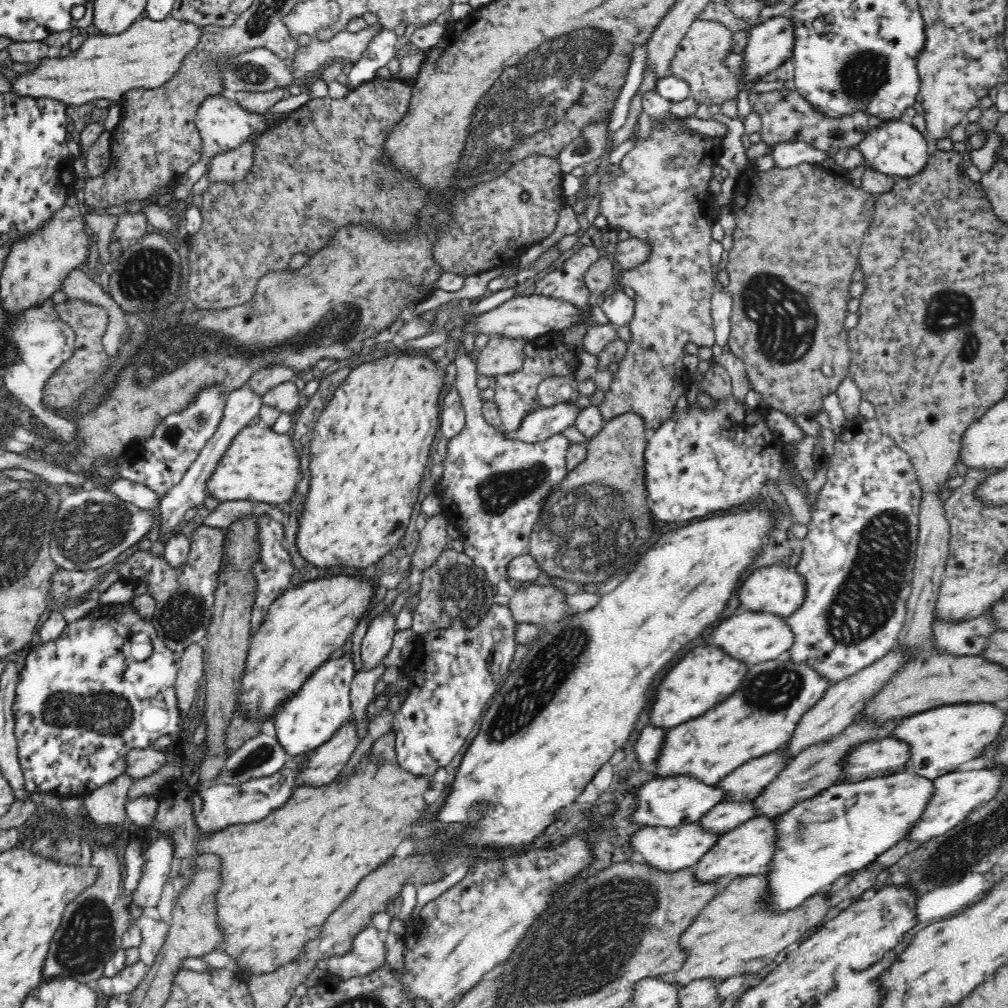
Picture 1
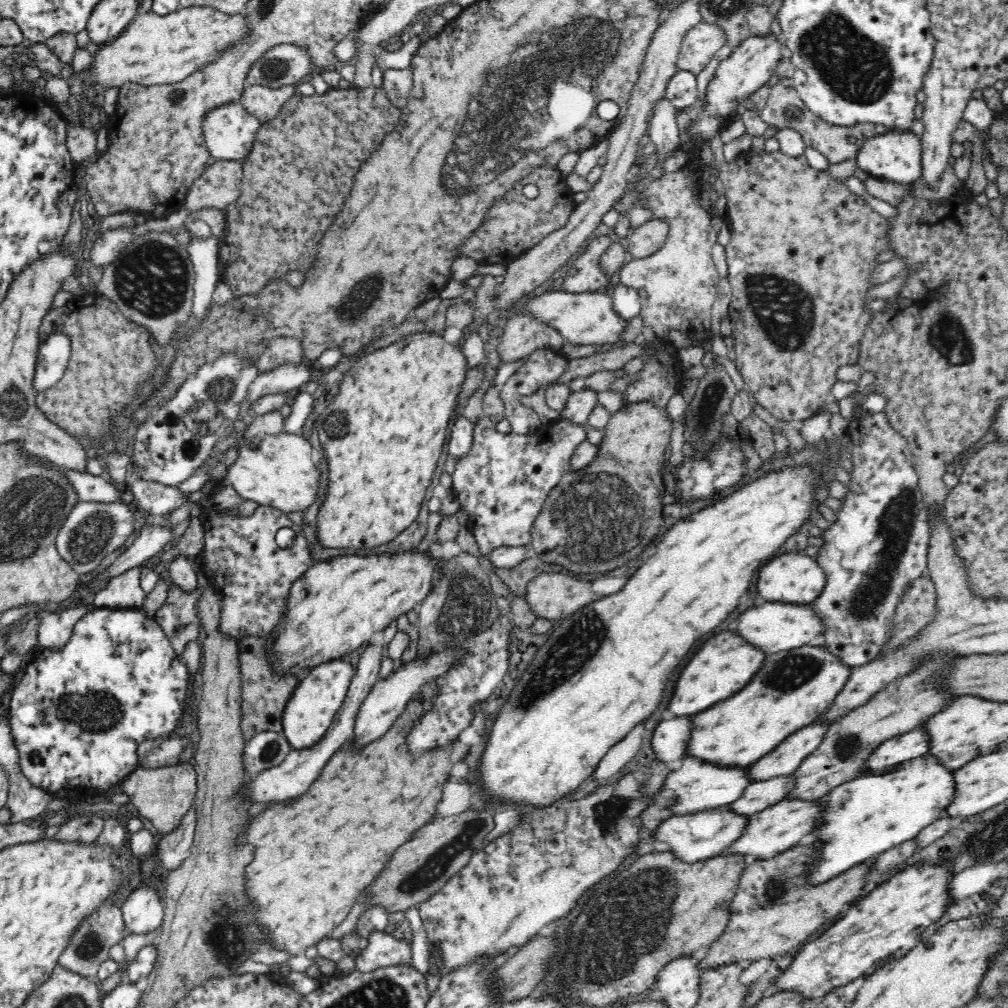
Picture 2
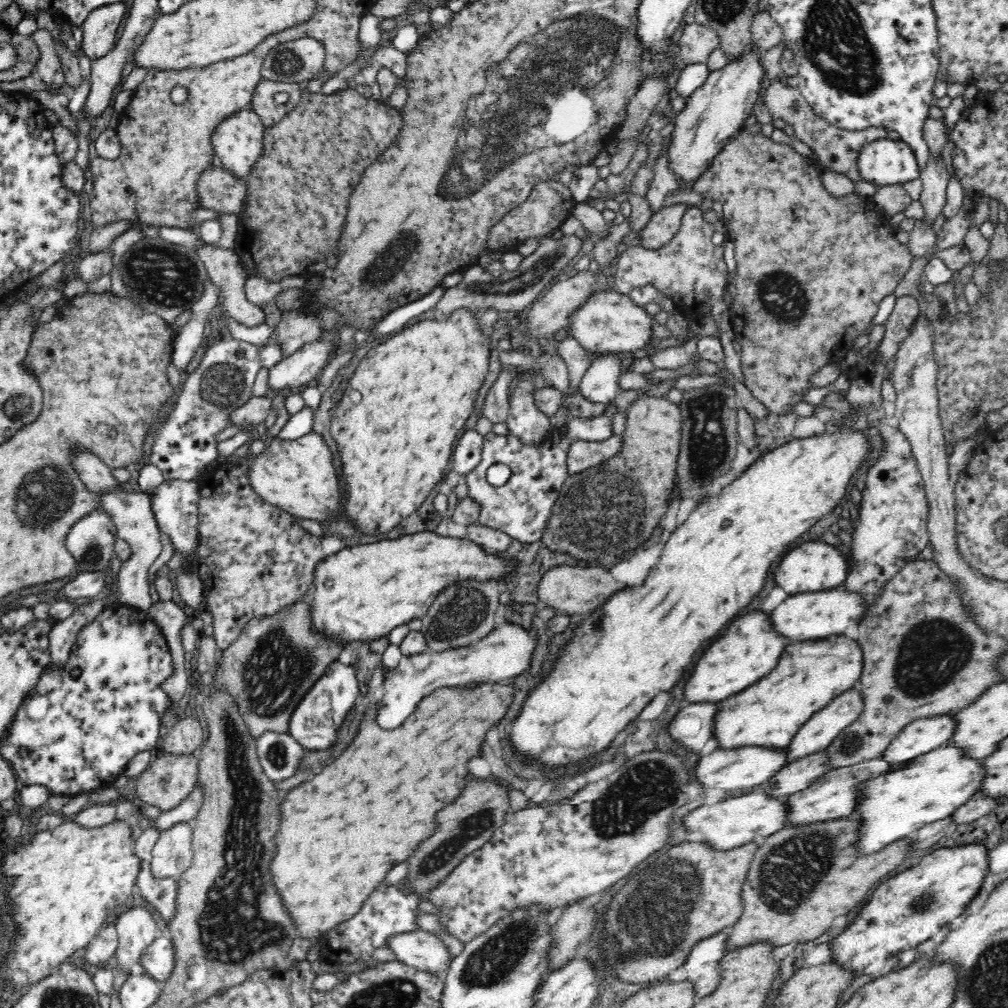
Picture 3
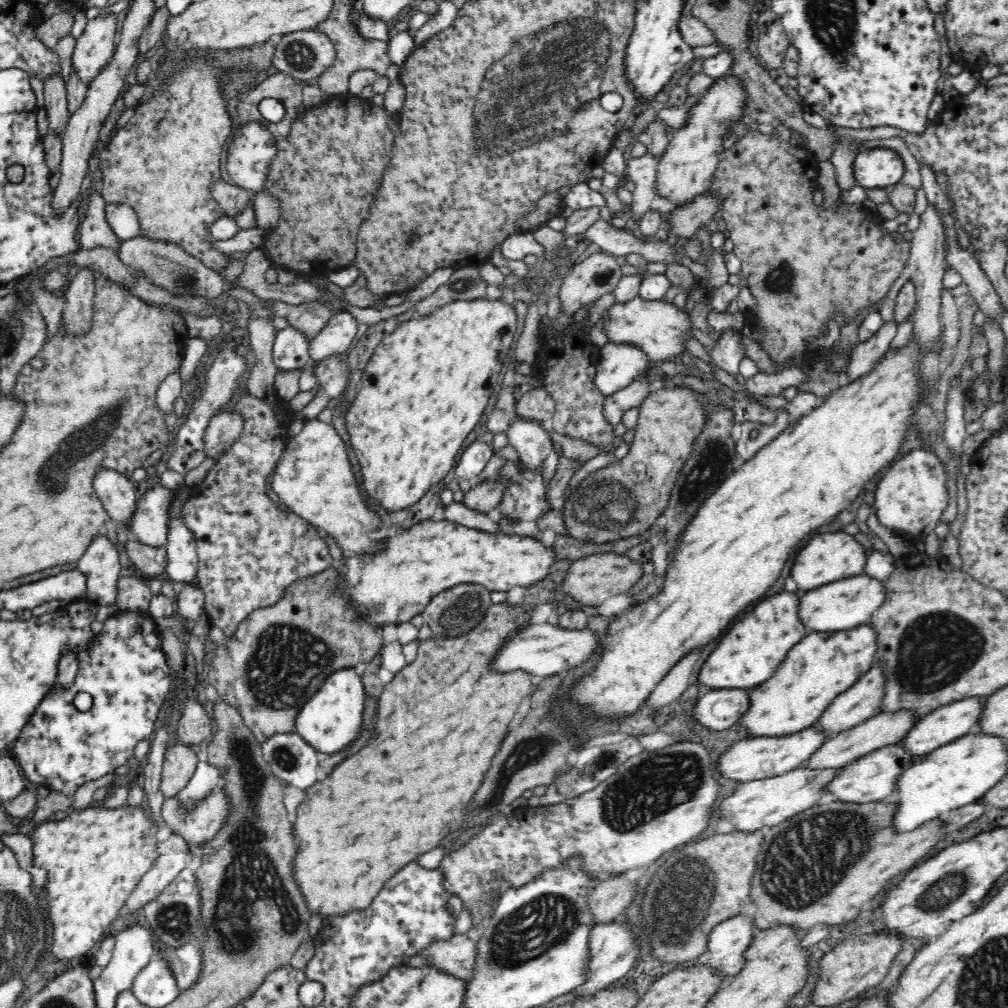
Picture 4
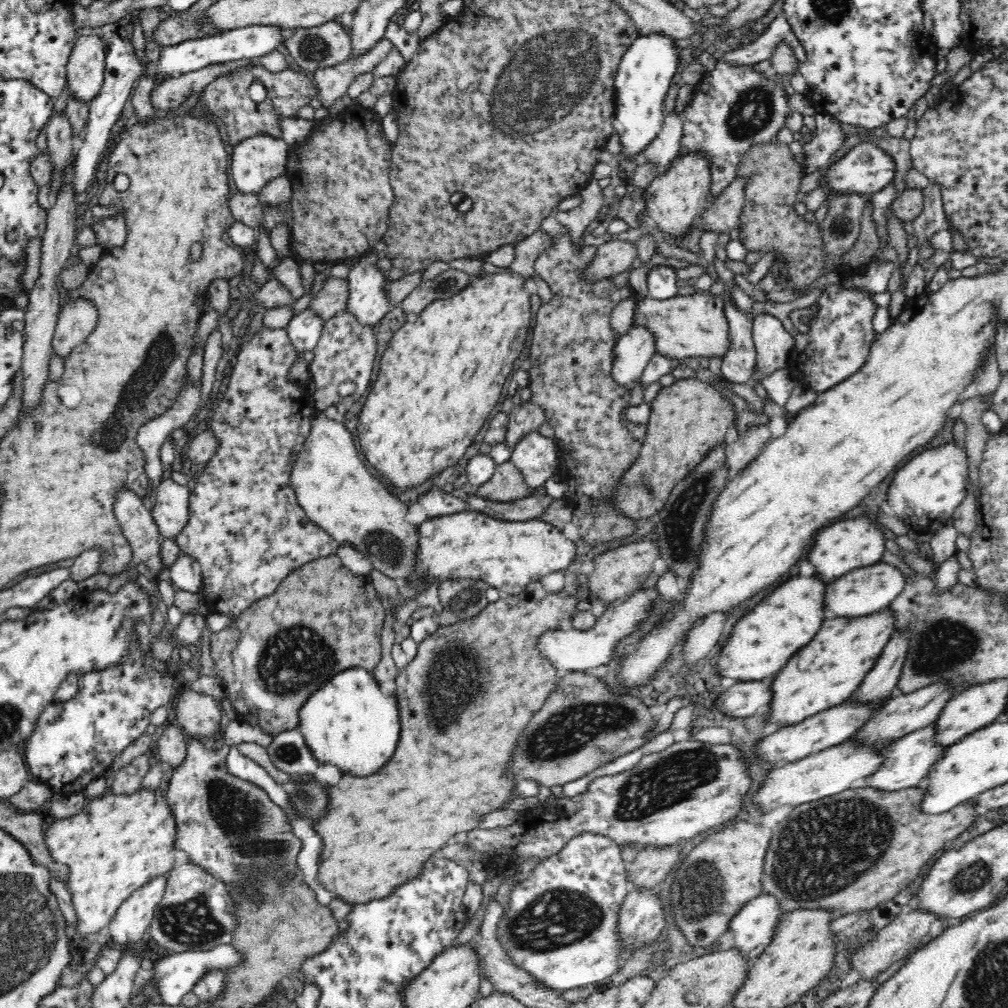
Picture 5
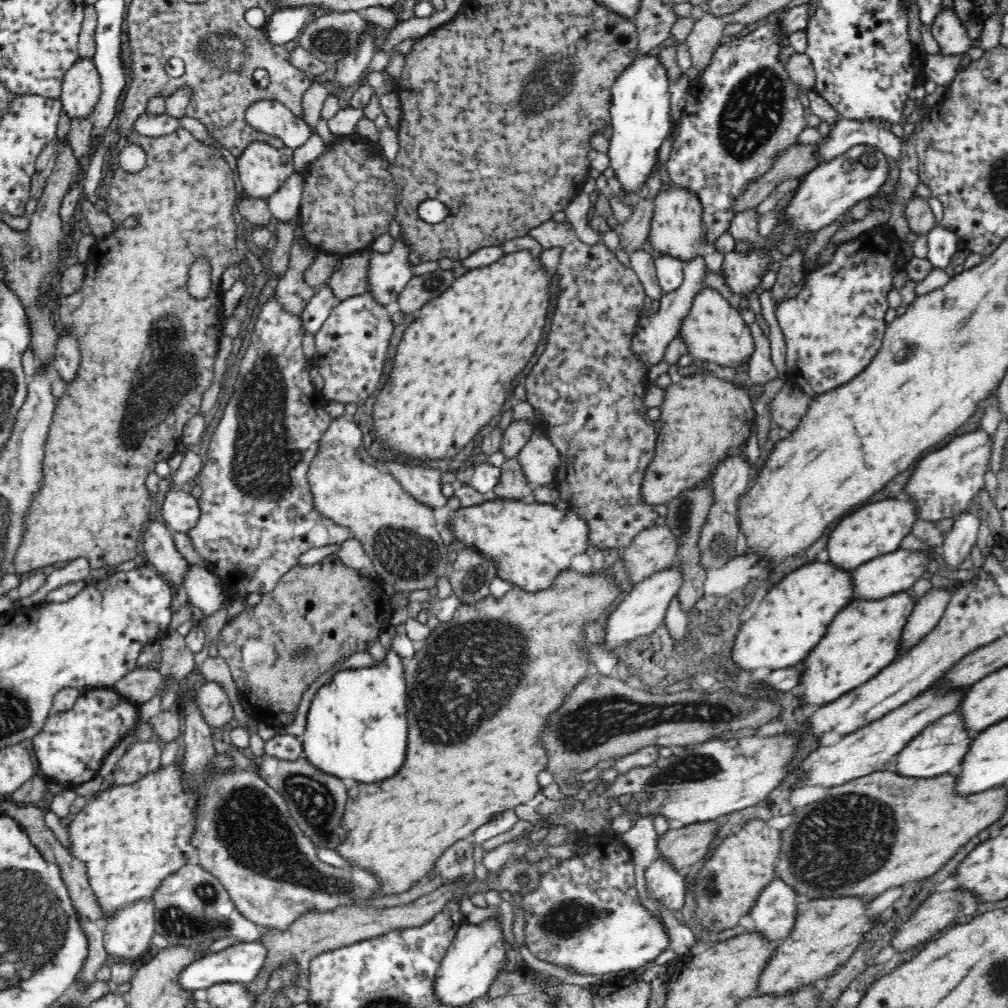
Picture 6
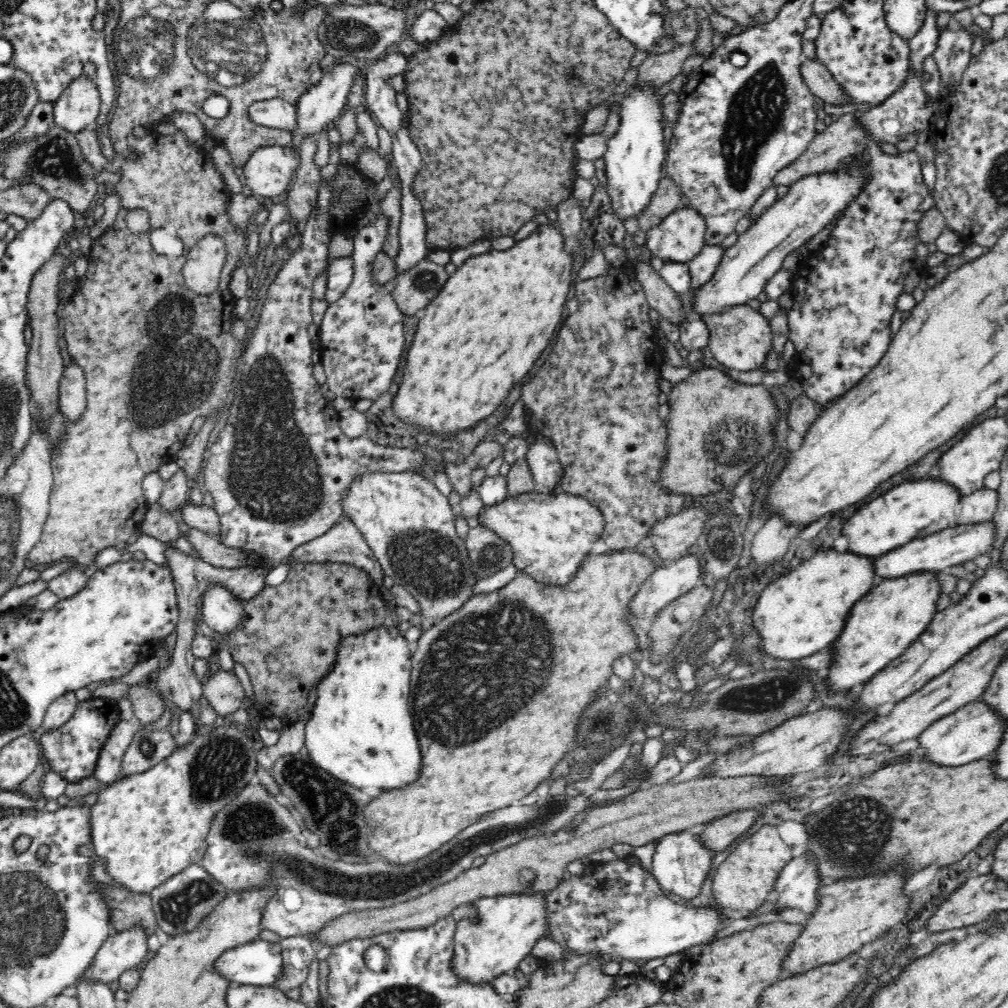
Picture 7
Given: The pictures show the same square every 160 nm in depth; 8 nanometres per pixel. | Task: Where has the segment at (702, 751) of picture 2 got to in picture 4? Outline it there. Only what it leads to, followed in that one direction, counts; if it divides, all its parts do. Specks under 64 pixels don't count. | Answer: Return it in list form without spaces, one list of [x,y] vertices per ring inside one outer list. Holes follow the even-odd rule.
[[[860,624],[856,628],[851,628],[850,630],[838,631],[838,632],[808,632],[806,636],[802,637],[798,644],[796,644],[786,655],[786,659],[782,662],[782,666],[776,670],[770,679],[767,679],[766,682],[758,684],[758,686],[752,687],[752,690],[748,692],[749,698],[749,708],[748,711],[740,718],[738,722],[735,723],[736,730],[739,732],[741,729],[746,733],[745,738],[758,738],[761,736],[764,737],[781,737],[788,736],[805,728],[811,727],[816,723],[816,720],[826,711],[826,708],[829,708],[830,704],[833,704],[833,701],[839,696],[841,692],[848,690],[854,683],[857,682],[862,676],[866,675],[866,672],[870,672],[876,663],[875,655],[877,652],[877,634],[875,634],[874,628],[870,624]]]

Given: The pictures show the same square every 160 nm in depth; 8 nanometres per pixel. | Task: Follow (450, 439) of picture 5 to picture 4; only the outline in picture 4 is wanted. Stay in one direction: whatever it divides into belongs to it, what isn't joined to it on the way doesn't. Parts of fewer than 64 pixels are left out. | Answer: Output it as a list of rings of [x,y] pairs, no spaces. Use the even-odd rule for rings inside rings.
[[[458,300],[444,308],[435,310],[432,314],[425,315],[421,319],[410,319],[403,322],[392,334],[385,336],[376,346],[374,354],[370,356],[370,360],[364,366],[364,372],[360,376],[360,384],[358,384],[358,392],[354,392],[354,398],[347,406],[345,413],[342,415],[346,432],[350,436],[350,446],[356,455],[358,466],[360,466],[360,476],[362,477],[362,488],[366,496],[377,504],[384,511],[398,512],[399,510],[409,509],[410,506],[416,504],[425,494],[440,482],[442,478],[448,475],[449,470],[454,468],[456,456],[462,450],[462,444],[468,434],[472,432],[472,428],[478,424],[480,416],[484,414],[484,408],[488,404],[488,398],[492,396],[492,389],[496,387],[496,380],[500,376],[504,358],[511,358],[512,348],[516,340],[516,313],[512,308],[511,302],[502,304],[499,300]]]

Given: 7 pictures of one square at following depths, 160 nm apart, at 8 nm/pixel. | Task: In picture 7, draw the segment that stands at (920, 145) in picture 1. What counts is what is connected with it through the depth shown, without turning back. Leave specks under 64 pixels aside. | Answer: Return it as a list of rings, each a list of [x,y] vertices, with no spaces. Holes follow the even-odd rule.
[[[864,150],[845,158],[836,171],[808,175],[792,184],[784,198],[770,206],[754,226],[738,236],[736,242],[724,251],[714,276],[696,296],[694,305],[698,316],[745,305],[763,295],[767,282],[780,270],[782,260],[843,213],[862,194],[870,180],[872,167]]]

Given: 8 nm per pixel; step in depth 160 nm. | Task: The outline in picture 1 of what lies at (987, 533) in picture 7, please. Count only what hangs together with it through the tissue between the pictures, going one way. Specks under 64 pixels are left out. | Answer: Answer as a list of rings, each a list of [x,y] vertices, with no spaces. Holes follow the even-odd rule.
[[[748,610],[724,620],[724,624],[713,630],[708,638],[708,644],[714,644],[715,648],[720,648],[726,655],[742,662],[748,668],[775,660],[792,647],[793,641],[793,633],[786,625],[784,617]]]

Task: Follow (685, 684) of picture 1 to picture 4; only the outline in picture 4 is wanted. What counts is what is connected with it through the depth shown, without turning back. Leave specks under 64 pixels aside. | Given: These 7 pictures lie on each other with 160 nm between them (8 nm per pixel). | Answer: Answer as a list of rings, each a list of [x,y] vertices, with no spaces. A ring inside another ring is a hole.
[[[781,591],[756,604],[750,612],[742,615],[742,622],[735,622],[732,630],[720,640],[712,650],[708,660],[702,664],[698,674],[700,684],[720,690],[720,688],[752,688],[766,682],[774,675],[774,670],[786,659],[787,653],[806,636],[798,619],[798,598],[801,592]]]

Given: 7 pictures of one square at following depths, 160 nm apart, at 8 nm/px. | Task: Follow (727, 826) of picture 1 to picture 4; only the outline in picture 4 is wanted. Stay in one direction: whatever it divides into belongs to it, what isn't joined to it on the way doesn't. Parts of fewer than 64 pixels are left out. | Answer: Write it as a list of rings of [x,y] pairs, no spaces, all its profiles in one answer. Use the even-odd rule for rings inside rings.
[[[900,710],[896,714],[877,714],[854,728],[849,728],[834,737],[828,738],[816,752],[812,752],[812,756],[806,758],[801,767],[805,768],[805,770],[842,769],[848,763],[869,752],[887,745],[896,745],[902,740],[902,736],[920,719],[912,716],[913,714],[910,711],[904,710]]]

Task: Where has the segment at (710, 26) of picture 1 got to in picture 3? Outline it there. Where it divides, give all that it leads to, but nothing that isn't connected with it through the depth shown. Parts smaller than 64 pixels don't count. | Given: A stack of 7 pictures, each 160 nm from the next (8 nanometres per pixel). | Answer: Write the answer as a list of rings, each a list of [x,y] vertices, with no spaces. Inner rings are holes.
[[[696,22],[685,26],[678,42],[679,59],[684,66],[706,63],[710,53],[720,46],[718,33]]]

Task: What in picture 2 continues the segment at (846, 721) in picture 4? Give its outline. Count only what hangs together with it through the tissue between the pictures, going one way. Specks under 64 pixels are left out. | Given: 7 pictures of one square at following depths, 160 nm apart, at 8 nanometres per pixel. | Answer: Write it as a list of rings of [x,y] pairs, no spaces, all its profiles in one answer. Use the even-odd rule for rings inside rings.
[[[818,721],[797,730],[784,742],[781,742],[772,752],[758,758],[746,768],[749,782],[760,782],[792,775],[800,767],[800,763],[808,754],[812,754],[820,742],[828,725]]]

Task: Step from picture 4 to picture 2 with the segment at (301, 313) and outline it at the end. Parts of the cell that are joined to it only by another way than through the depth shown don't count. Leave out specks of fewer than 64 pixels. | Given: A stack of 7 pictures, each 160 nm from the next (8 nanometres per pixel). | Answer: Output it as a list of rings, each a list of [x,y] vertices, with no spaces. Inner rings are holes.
[[[278,337],[268,343],[262,356],[259,356],[258,374],[274,370],[282,365],[297,365],[303,362],[300,341],[292,337]]]

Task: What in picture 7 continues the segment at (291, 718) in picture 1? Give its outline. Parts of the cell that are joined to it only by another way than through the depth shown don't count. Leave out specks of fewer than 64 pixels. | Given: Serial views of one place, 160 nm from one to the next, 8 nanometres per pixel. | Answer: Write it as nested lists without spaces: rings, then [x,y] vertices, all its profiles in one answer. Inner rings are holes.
[[[387,623],[360,636],[344,637],[334,670],[319,682],[318,698],[305,728],[305,752],[319,769],[356,788],[402,788],[418,778],[420,746],[412,726],[408,700],[412,653],[405,636]]]

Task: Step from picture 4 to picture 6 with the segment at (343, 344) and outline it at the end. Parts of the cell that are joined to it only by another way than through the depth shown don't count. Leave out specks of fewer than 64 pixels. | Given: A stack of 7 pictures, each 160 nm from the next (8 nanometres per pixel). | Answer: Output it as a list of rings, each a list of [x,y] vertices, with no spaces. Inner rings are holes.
[[[398,240],[389,251],[384,251],[368,258],[366,264],[367,292],[379,306],[386,308],[390,303],[397,302],[398,296],[413,277],[413,268],[408,263],[408,247],[404,241]]]

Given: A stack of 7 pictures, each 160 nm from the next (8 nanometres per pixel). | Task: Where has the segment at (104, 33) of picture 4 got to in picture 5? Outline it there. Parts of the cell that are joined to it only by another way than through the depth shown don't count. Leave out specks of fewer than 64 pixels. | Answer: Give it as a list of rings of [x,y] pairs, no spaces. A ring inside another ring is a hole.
[[[82,32],[67,64],[68,88],[75,98],[90,102],[102,88],[107,42],[96,32]]]

